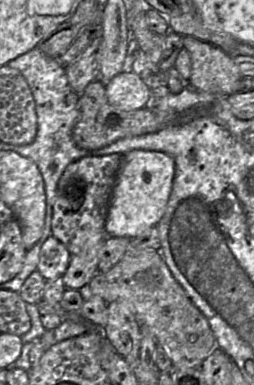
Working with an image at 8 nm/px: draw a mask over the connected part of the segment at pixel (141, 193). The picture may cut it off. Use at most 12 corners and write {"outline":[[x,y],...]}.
{"outline":[[166,153],[121,156],[104,229],[134,239],[157,226],[172,189]]}

